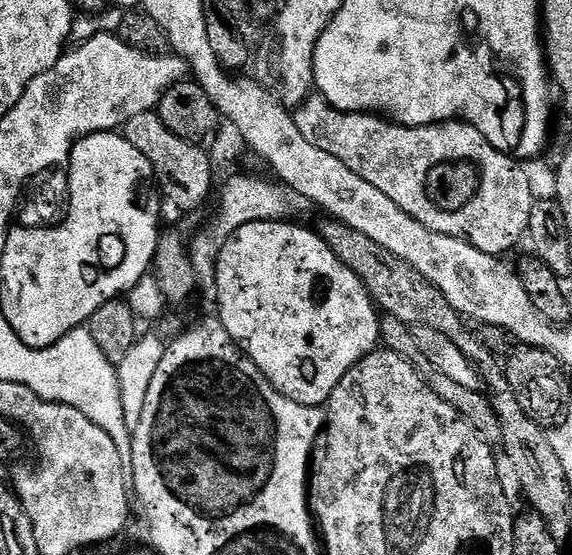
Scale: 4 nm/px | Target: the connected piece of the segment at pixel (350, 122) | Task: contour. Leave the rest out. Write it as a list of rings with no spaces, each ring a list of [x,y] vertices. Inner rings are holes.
[[[309,96],[300,106],[295,107],[294,117],[298,132],[314,144],[314,148],[322,148],[322,152],[330,152],[330,156],[342,160],[350,172],[362,176],[362,180],[374,184],[378,192],[383,192],[385,196],[390,196],[402,212],[406,212],[414,220],[426,224],[434,232],[442,232],[455,238],[466,238],[473,246],[479,250],[485,250],[487,254],[504,256],[507,250],[512,250],[516,246],[519,238],[523,239],[528,233],[530,224],[530,212],[534,205],[532,198],[532,182],[528,179],[528,174],[523,170],[521,163],[517,159],[503,154],[500,150],[495,150],[478,132],[478,128],[468,125],[463,120],[454,122],[438,122],[434,126],[398,126],[391,120],[385,120],[375,113],[348,114],[345,110],[335,110],[328,102],[319,96]],[[452,158],[470,158],[480,164],[482,168],[482,190],[476,202],[472,202],[468,214],[457,217],[441,217],[434,212],[433,204],[425,191],[424,176],[430,174],[436,167],[443,167],[445,163],[452,163]]]

